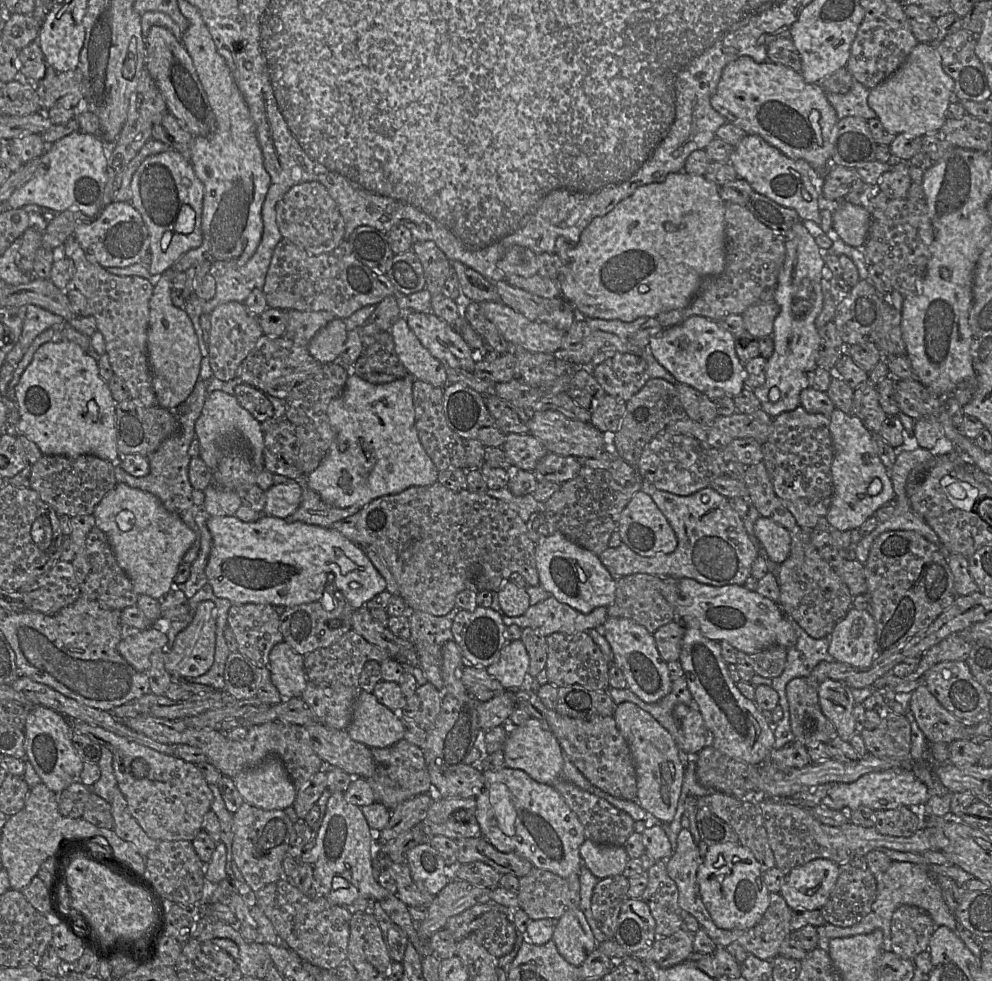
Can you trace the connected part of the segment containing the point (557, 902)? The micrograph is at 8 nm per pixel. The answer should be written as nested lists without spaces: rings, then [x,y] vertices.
[[[534,867],[527,875],[517,878],[512,874],[503,874],[500,886],[515,891],[518,894],[519,907],[523,909],[531,920],[558,920],[565,912],[580,905],[580,881],[578,874],[567,878],[560,877],[548,870]]]

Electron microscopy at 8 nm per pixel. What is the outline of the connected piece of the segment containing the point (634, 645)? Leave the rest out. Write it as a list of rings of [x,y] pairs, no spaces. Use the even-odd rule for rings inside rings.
[[[608,617],[600,629],[613,652],[613,662],[624,674],[627,687],[646,703],[655,703],[671,691],[667,663],[658,652],[653,634],[627,618]]]

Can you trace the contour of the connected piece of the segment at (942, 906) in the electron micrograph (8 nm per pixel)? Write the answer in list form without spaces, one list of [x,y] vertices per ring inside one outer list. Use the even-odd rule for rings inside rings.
[[[892,861],[886,871],[875,874],[877,884],[876,899],[872,904],[870,912],[852,926],[840,927],[826,923],[816,927],[818,947],[828,952],[831,939],[868,934],[876,929],[880,929],[884,937],[884,950],[891,950],[891,919],[895,910],[902,905],[919,907],[931,916],[937,926],[946,926],[955,931],[957,927],[956,920],[944,900],[940,886],[934,879],[934,873],[945,874],[959,885],[963,885],[966,881],[976,878],[956,865],[920,865],[910,862]]]

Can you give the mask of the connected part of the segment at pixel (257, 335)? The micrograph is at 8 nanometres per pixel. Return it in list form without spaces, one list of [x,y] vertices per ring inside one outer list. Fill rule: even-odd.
[[[231,301],[217,306],[211,313],[211,330],[208,352],[213,375],[222,381],[237,377],[237,371],[263,336],[259,316],[248,312],[244,303]]]

